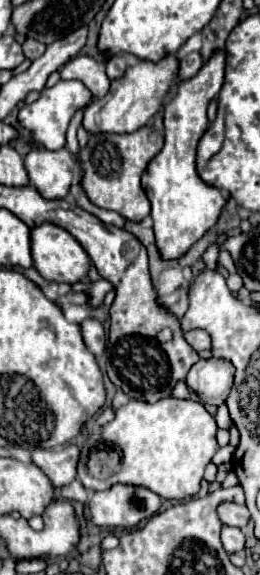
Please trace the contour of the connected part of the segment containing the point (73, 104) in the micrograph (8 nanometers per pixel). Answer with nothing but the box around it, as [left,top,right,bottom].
[17,80,91,150]

